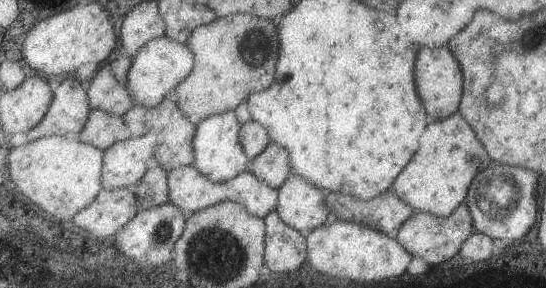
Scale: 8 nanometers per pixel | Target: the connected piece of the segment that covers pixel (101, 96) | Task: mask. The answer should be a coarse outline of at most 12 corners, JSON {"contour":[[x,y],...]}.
{"contour":[[121,54],[88,84],[90,107],[124,117],[133,58]]}

